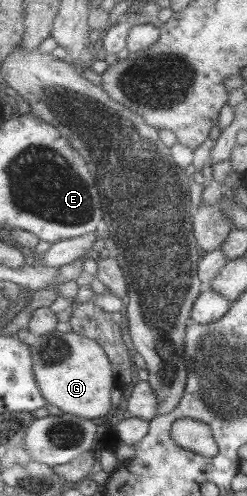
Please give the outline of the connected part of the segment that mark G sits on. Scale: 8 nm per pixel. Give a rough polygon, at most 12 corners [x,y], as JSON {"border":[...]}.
{"border":[[51,329],[27,341],[33,376],[63,413],[110,416],[116,386],[90,338]]}

